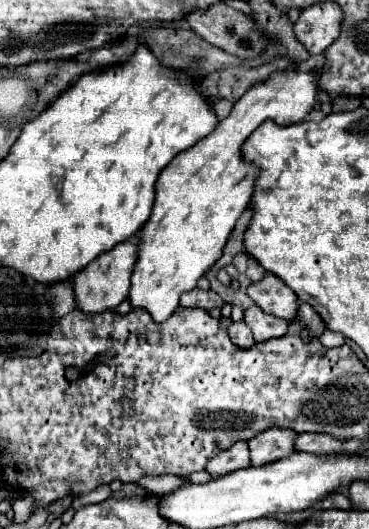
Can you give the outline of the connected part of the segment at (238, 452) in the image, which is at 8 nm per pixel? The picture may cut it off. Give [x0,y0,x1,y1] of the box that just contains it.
[205,442,251,478]

